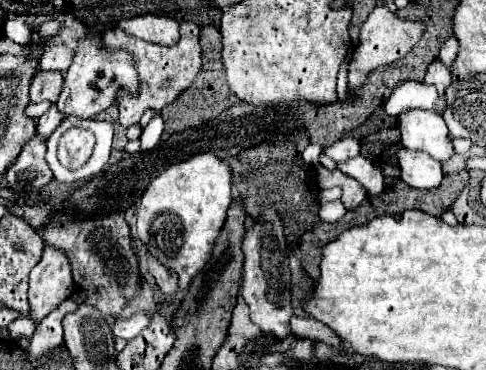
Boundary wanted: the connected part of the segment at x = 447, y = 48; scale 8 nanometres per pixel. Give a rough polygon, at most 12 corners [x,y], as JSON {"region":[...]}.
{"region":[[454,36],[441,47],[438,58],[452,70],[459,48]]}

